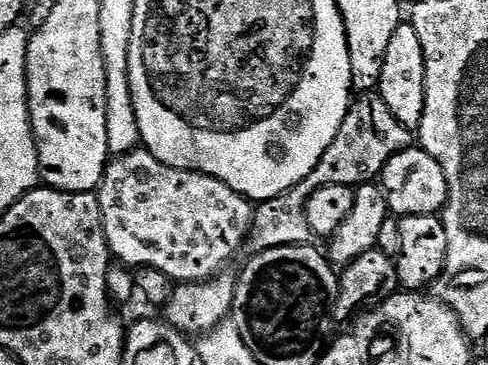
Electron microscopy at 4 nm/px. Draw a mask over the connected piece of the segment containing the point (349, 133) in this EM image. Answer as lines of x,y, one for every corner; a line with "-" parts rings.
373,91
353,100
348,107
346,119
342,119
342,127
338,127
338,135
330,147
318,159
314,171
306,175
306,179
299,181
292,189
287,189
269,201
261,201
255,206
252,214
252,228
246,242
247,248
253,254
264,249
273,249
283,245
310,245
313,244
314,234
310,223
306,219
306,207
310,195
322,187
331,185
366,185
375,182
384,172
386,163
394,154
402,152
413,144
413,134
386,107
379,92

